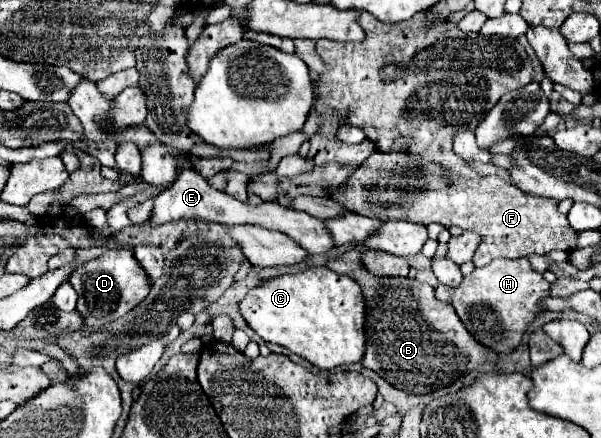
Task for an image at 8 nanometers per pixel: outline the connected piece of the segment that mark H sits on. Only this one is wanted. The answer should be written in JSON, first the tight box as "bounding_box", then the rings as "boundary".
{"bounding_box":[436,258,550,354],"boundary":[[[526,258],[516,260],[492,260],[482,268],[474,268],[472,274],[464,276],[456,288],[438,286],[436,298],[454,306],[458,318],[466,330],[484,346],[498,354],[510,354],[526,332],[526,328],[538,316],[538,302],[550,296],[550,284],[542,274],[534,272]]]}

